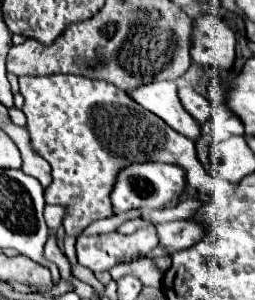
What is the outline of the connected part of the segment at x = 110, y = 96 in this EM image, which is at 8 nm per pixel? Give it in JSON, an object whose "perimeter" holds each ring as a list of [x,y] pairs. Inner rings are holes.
{"perimeter":[[[53,74],[41,78],[23,76],[19,78],[19,86],[25,98],[23,112],[27,116],[27,130],[31,134],[31,144],[51,164],[53,170],[51,172],[53,182],[45,190],[45,202],[61,204],[67,208],[67,216],[63,220],[67,236],[79,236],[91,222],[113,216],[113,204],[109,200],[109,192],[113,188],[117,172],[129,164],[139,164],[139,162],[177,164],[185,170],[189,186],[193,186],[201,194],[211,190],[211,186],[207,188],[209,170],[199,162],[195,152],[195,142],[169,128],[159,116],[141,108],[129,94],[117,90],[113,84],[75,74]]]}

